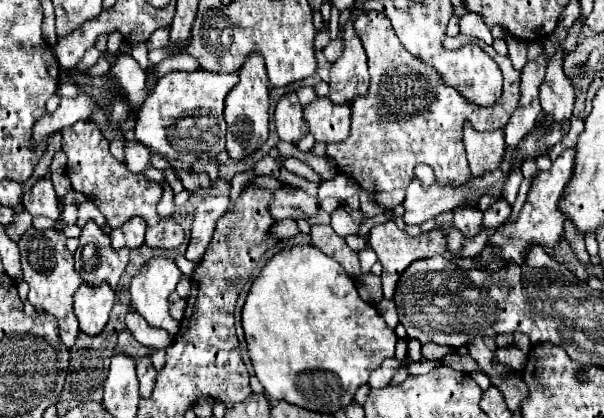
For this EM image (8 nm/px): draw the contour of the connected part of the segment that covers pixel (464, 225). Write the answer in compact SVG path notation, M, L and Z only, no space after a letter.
M454 208L454 228L466 238L474 238L482 230L482 210L478 208Z

